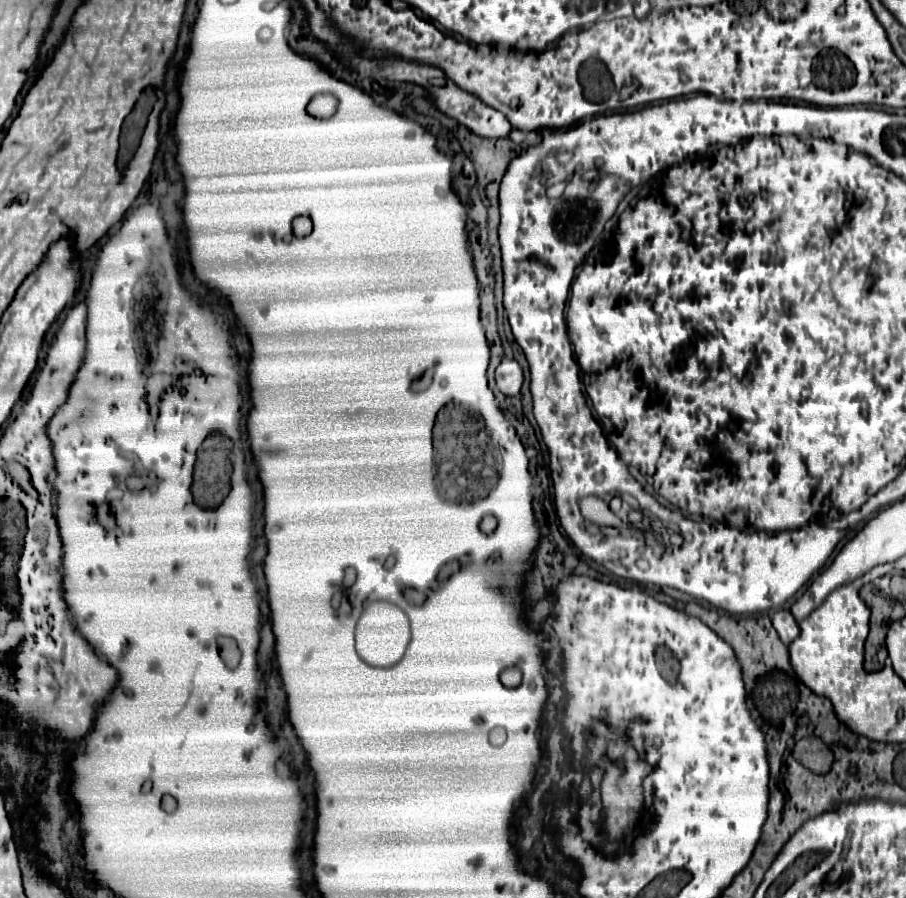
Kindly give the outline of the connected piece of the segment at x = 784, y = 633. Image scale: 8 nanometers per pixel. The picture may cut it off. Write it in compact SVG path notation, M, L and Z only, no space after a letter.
M790 610L774 612L772 614L772 626L776 628L776 632L778 632L778 636L780 636L780 640L784 644L790 644L800 634L800 628L798 628L798 624L796 624L796 620L794 620Z

